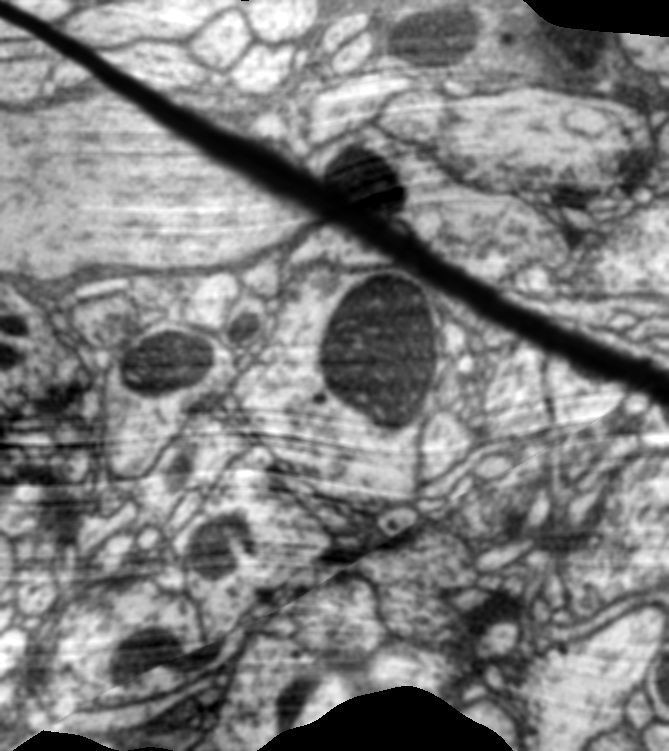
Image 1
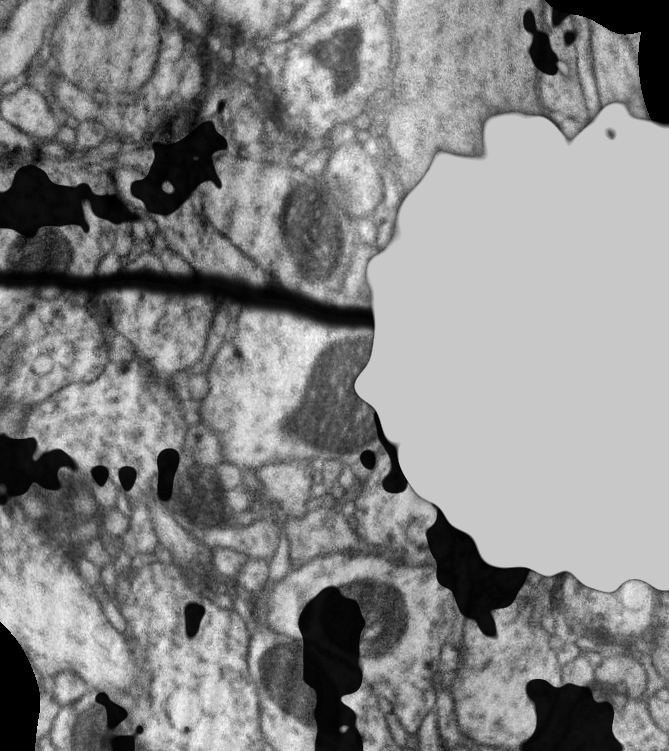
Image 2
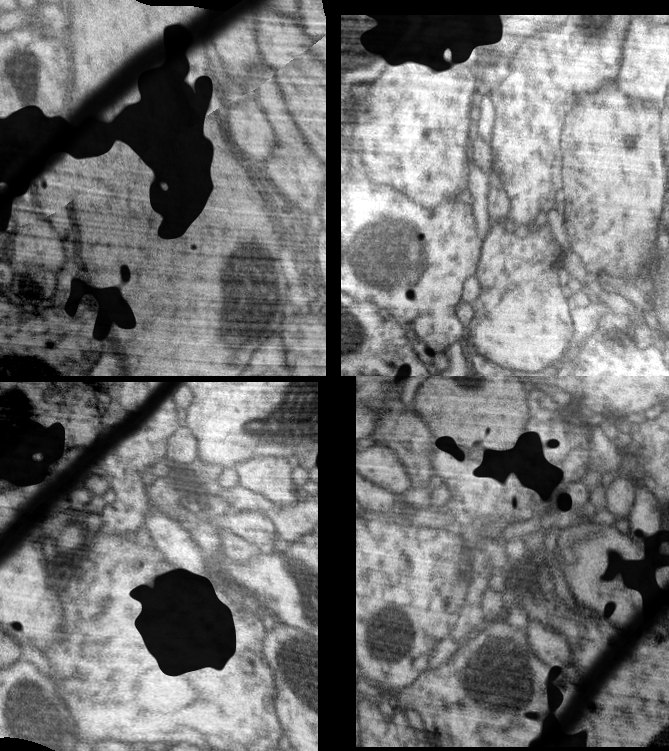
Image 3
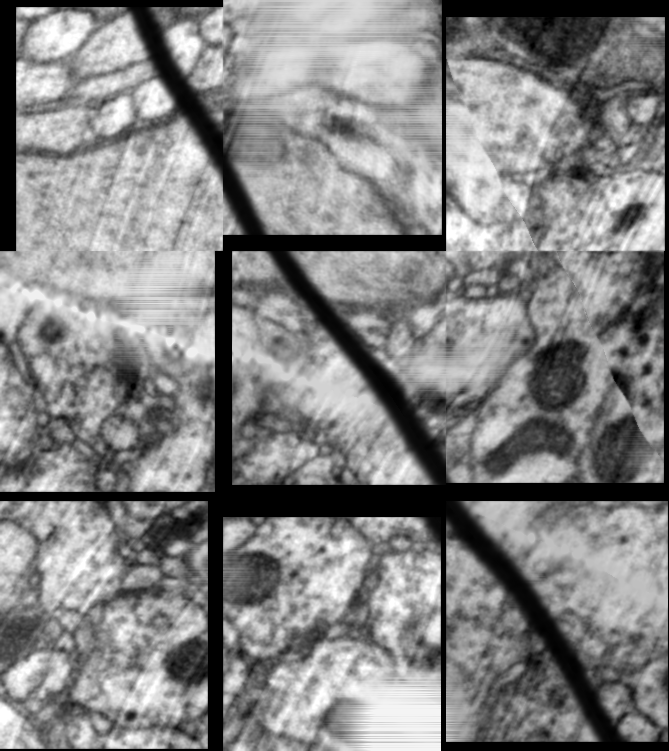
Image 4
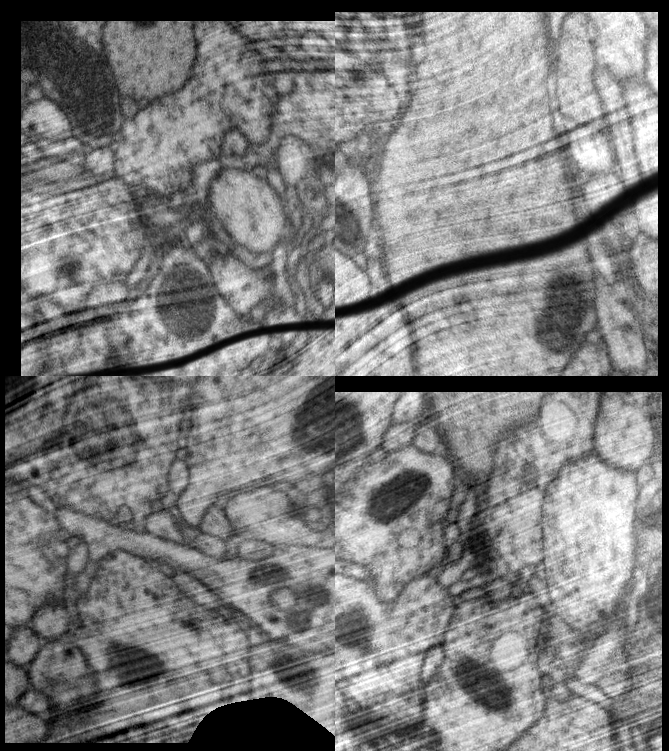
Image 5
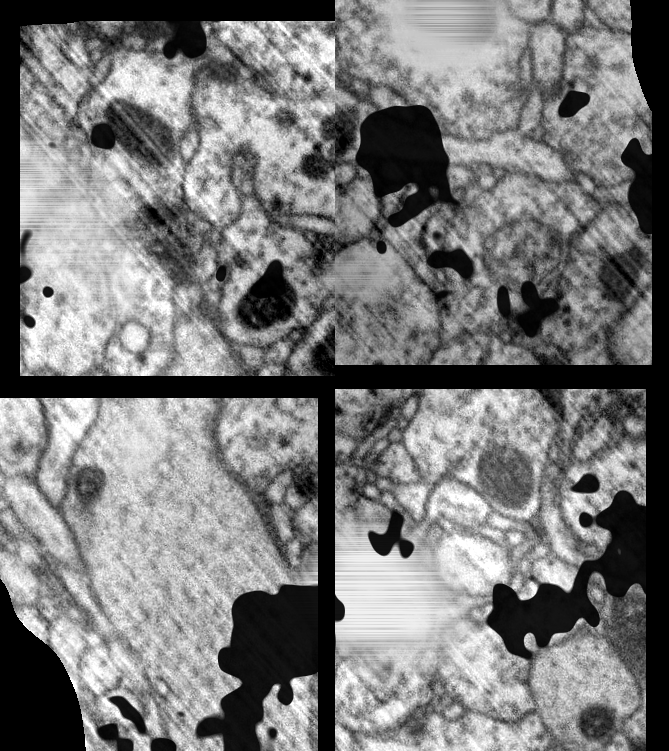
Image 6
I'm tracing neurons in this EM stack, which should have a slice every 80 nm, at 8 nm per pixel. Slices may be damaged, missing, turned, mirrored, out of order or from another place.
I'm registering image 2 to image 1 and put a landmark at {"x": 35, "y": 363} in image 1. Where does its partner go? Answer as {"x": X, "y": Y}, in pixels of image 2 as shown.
{"x": 308, "y": 90}

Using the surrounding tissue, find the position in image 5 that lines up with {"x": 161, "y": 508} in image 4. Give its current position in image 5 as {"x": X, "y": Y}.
{"x": 233, "y": 215}

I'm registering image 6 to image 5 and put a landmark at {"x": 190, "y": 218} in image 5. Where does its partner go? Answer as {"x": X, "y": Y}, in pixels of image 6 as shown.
{"x": 518, "y": 543}

